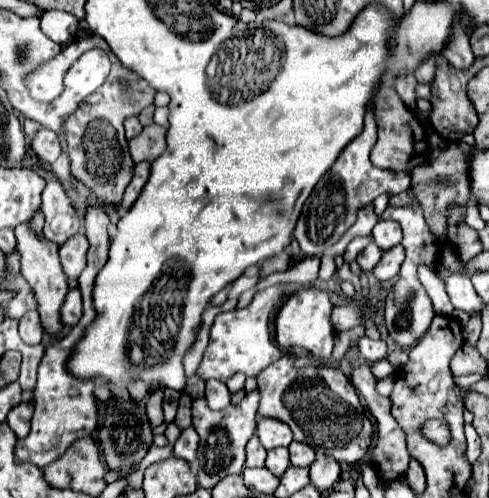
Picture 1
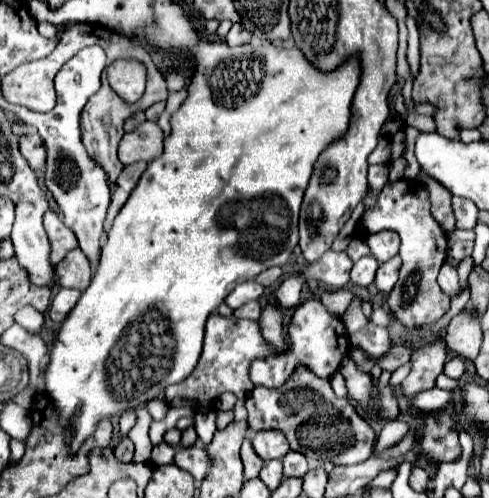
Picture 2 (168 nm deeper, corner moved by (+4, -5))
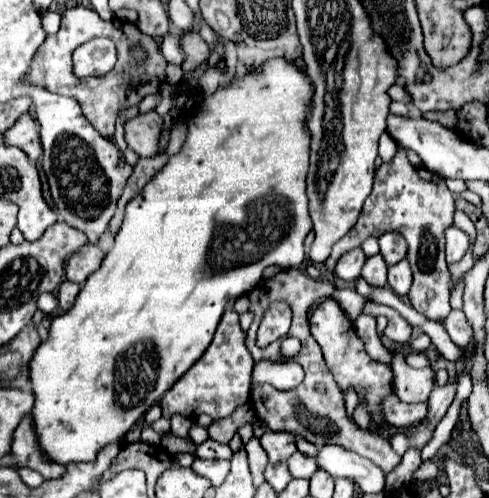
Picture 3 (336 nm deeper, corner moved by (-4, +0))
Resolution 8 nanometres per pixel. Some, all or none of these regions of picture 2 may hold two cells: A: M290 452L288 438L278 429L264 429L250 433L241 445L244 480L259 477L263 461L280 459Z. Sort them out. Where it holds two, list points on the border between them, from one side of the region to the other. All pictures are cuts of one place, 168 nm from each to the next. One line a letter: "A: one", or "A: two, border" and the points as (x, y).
A: two, border (250, 437), (249, 439), (254, 451), (263, 460)

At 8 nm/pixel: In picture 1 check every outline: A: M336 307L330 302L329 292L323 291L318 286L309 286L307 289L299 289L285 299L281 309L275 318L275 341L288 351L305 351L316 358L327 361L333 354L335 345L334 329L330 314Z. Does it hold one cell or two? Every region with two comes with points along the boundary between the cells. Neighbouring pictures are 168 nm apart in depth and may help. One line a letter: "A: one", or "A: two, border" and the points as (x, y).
A: one

